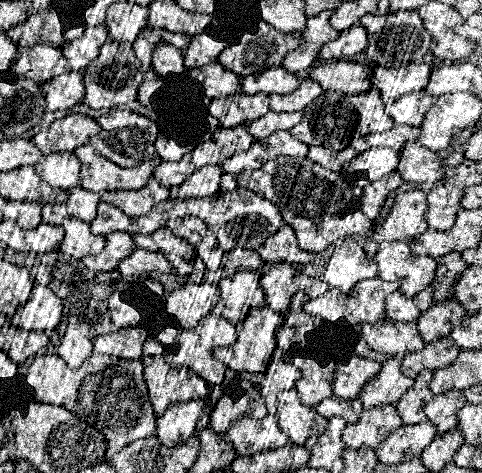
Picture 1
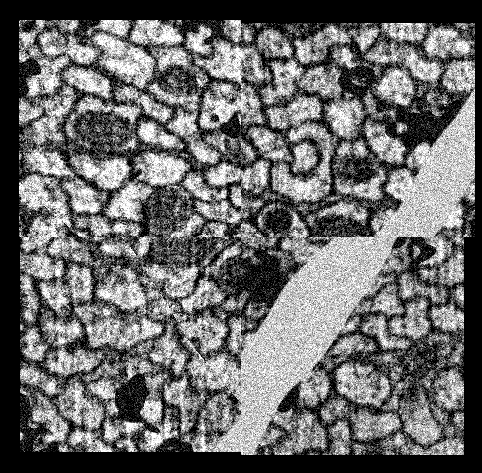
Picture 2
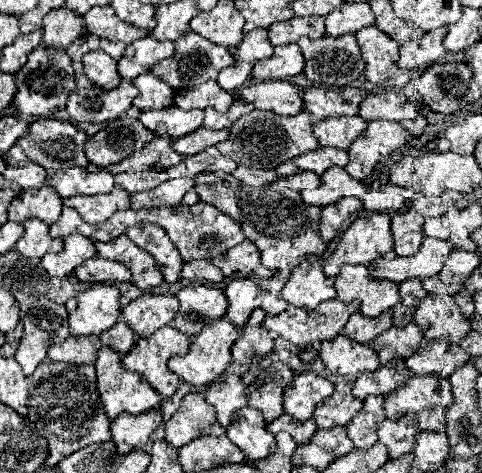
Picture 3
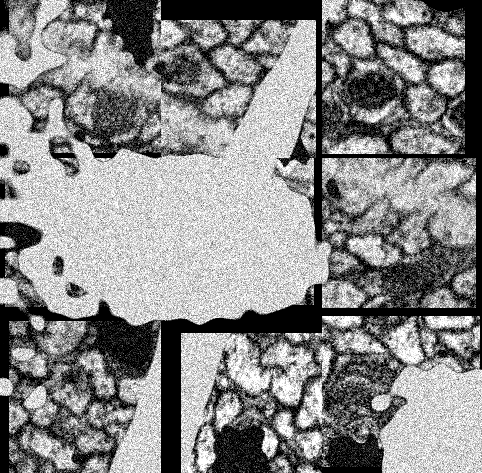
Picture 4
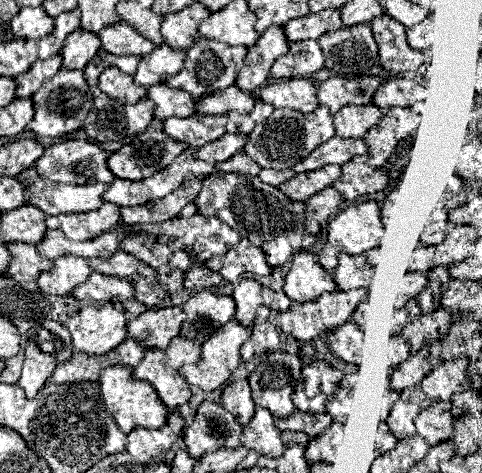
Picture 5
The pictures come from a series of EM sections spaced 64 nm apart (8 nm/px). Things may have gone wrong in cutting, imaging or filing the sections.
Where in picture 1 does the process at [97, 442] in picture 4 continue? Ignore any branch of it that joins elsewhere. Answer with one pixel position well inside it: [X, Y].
[375, 425]

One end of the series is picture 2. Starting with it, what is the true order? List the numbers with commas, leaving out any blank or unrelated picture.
2, 1, 3, 5, 4

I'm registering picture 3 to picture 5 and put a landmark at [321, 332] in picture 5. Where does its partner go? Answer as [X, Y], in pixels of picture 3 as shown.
[315, 336]

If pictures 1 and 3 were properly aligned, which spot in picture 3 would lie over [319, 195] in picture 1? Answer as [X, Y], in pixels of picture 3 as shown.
[284, 216]

